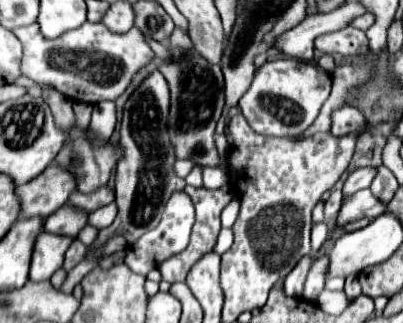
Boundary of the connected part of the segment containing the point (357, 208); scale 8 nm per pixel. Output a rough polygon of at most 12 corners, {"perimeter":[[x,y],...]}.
{"perimeter":[[369,189],[343,199],[337,227],[361,217],[375,219],[387,205]]}

